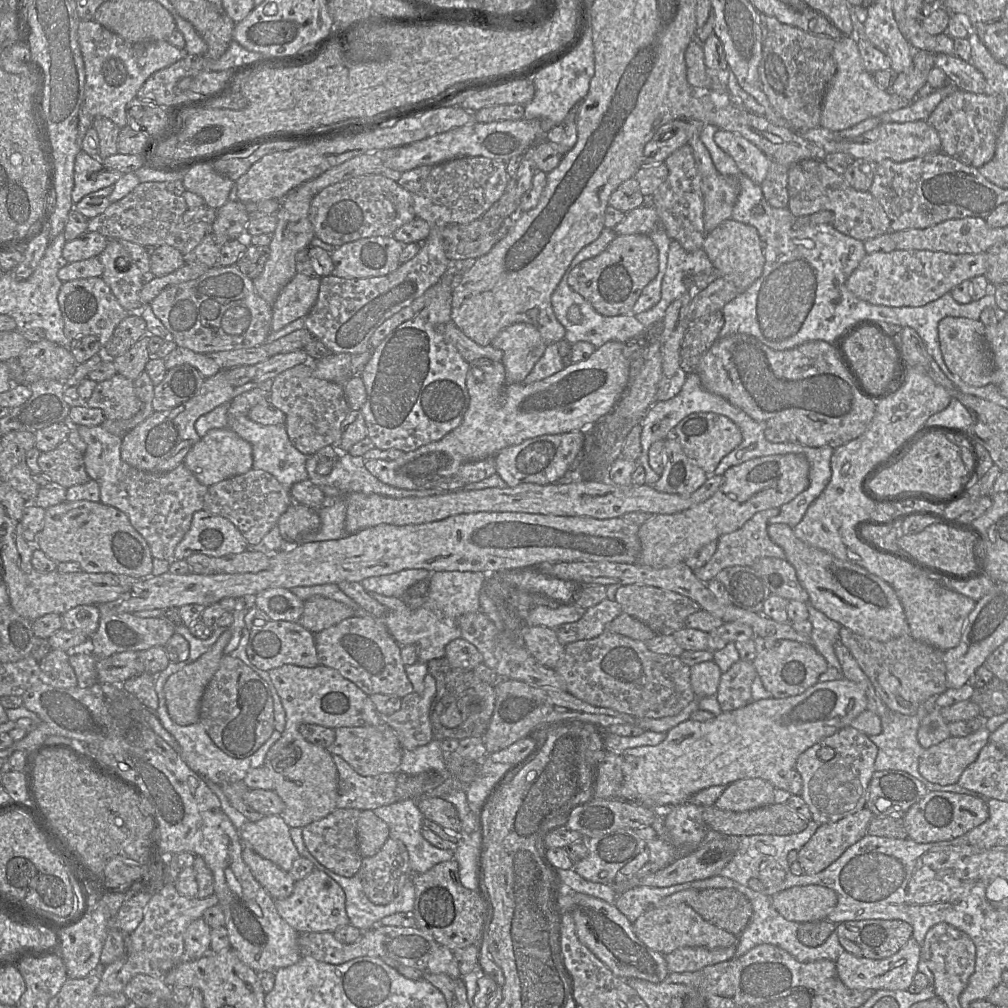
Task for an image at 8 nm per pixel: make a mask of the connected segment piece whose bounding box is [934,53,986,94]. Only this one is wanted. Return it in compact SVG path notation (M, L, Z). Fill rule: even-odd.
M938 53L934 66L940 68L947 76L948 82L958 89L974 94L984 94L985 78L970 62L963 61L954 55Z

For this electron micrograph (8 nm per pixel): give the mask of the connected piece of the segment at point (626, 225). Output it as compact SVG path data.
M644 204L626 213L624 220L617 224L613 230L617 236L628 234L649 235L660 227L661 221L655 207L651 204Z

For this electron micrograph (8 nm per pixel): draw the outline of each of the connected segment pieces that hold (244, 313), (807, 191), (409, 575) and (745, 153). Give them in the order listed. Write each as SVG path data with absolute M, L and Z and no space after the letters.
M214 266L200 277L164 289L150 303L154 314L173 335L177 346L197 353L214 353L263 345L272 332L272 306L256 292L253 280L236 266Z
M807 159L795 163L788 171L788 209L796 217L819 211L833 213L832 226L839 232L862 242L890 231L890 220L880 203L868 191L858 191L844 177L826 166L823 160Z
M406 569L396 573L365 578L361 585L367 592L375 592L387 597L403 596L411 587L426 581L431 572L425 569Z
M718 130L715 143L730 155L740 171L756 184L761 184L767 176L772 160L753 143L735 133Z

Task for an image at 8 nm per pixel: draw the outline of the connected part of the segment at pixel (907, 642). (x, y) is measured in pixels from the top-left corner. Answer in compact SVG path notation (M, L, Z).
M842 626L839 640L850 651L882 702L891 711L916 715L923 702L947 689L945 651L918 641L911 635L880 642L855 634Z

